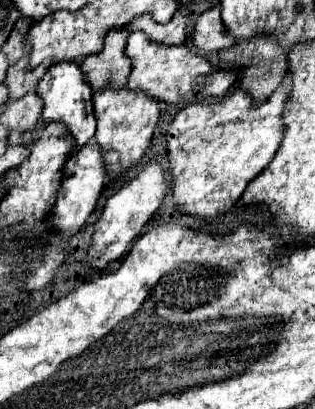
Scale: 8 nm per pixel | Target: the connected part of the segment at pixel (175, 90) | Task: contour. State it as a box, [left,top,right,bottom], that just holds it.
[125,31,239,103]

